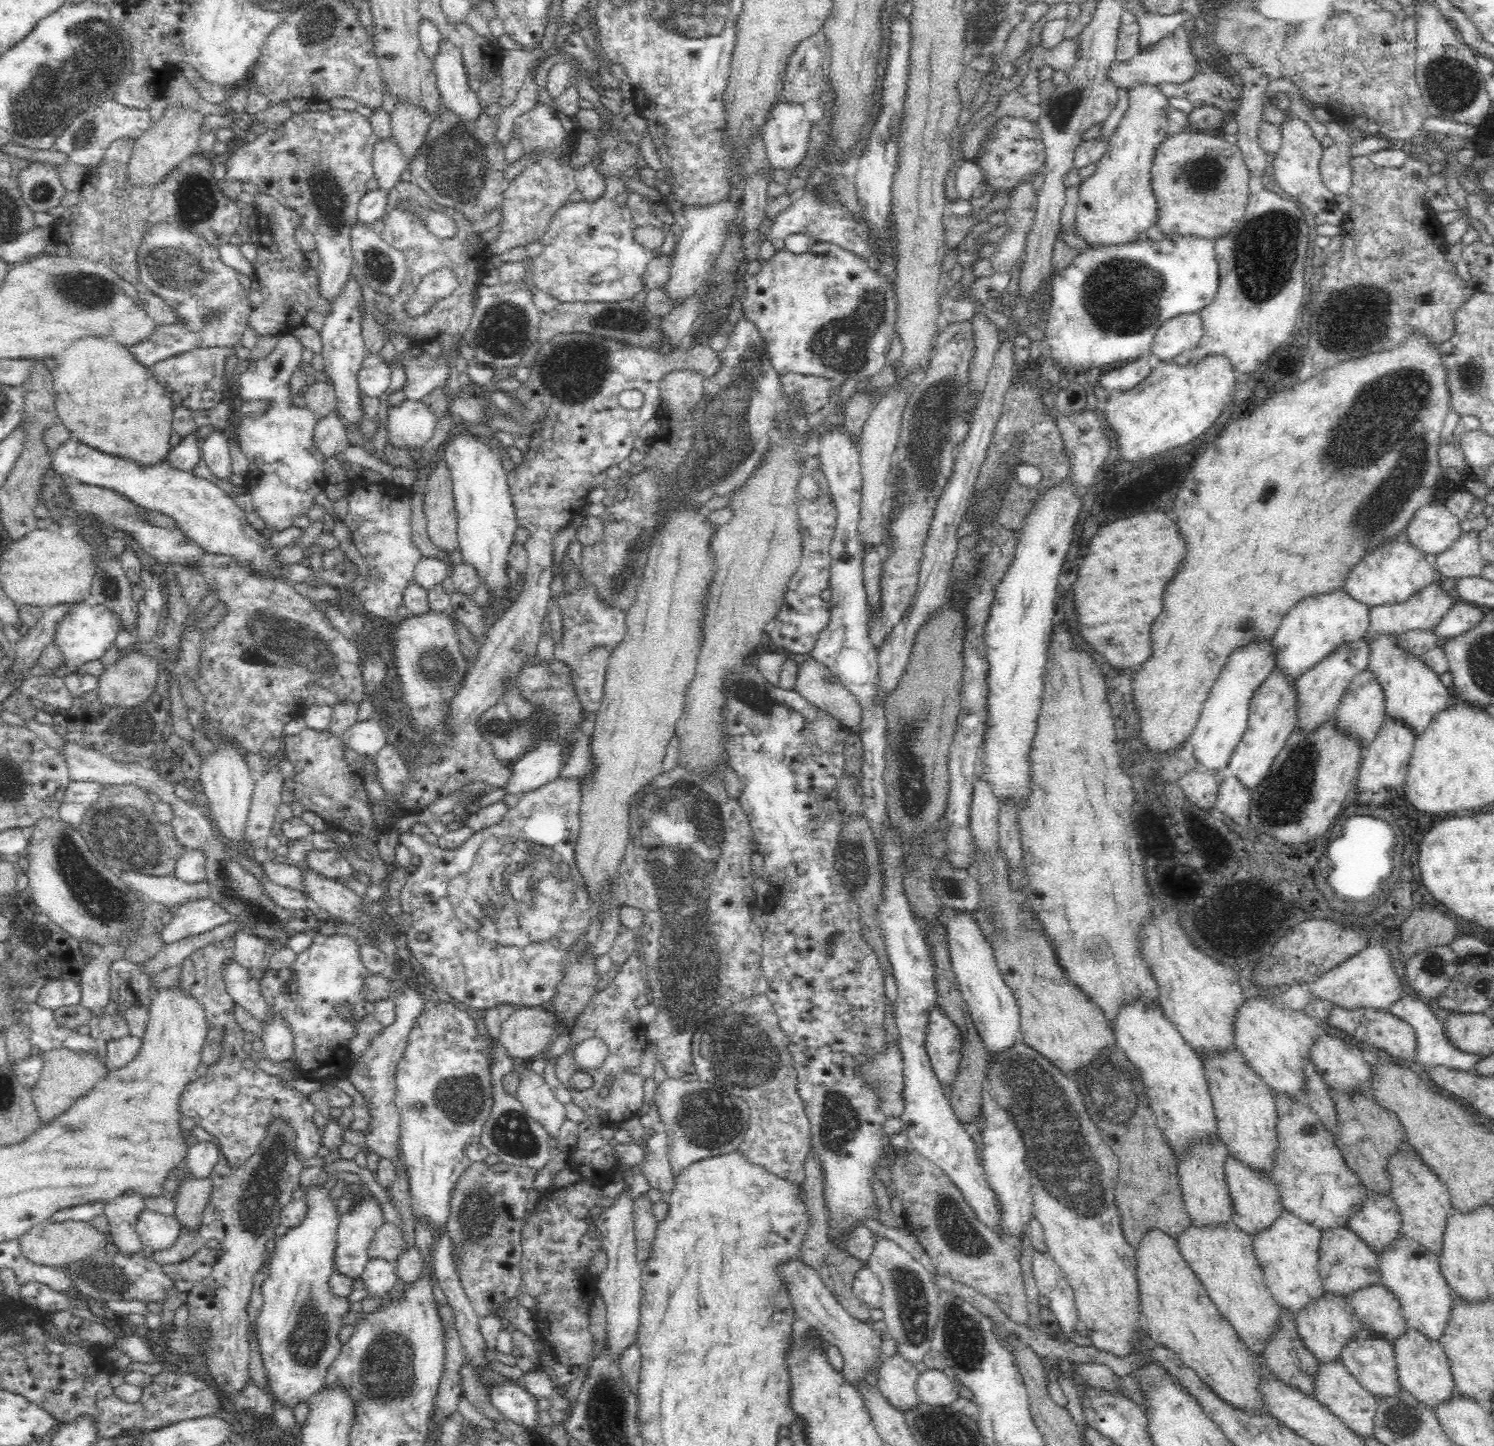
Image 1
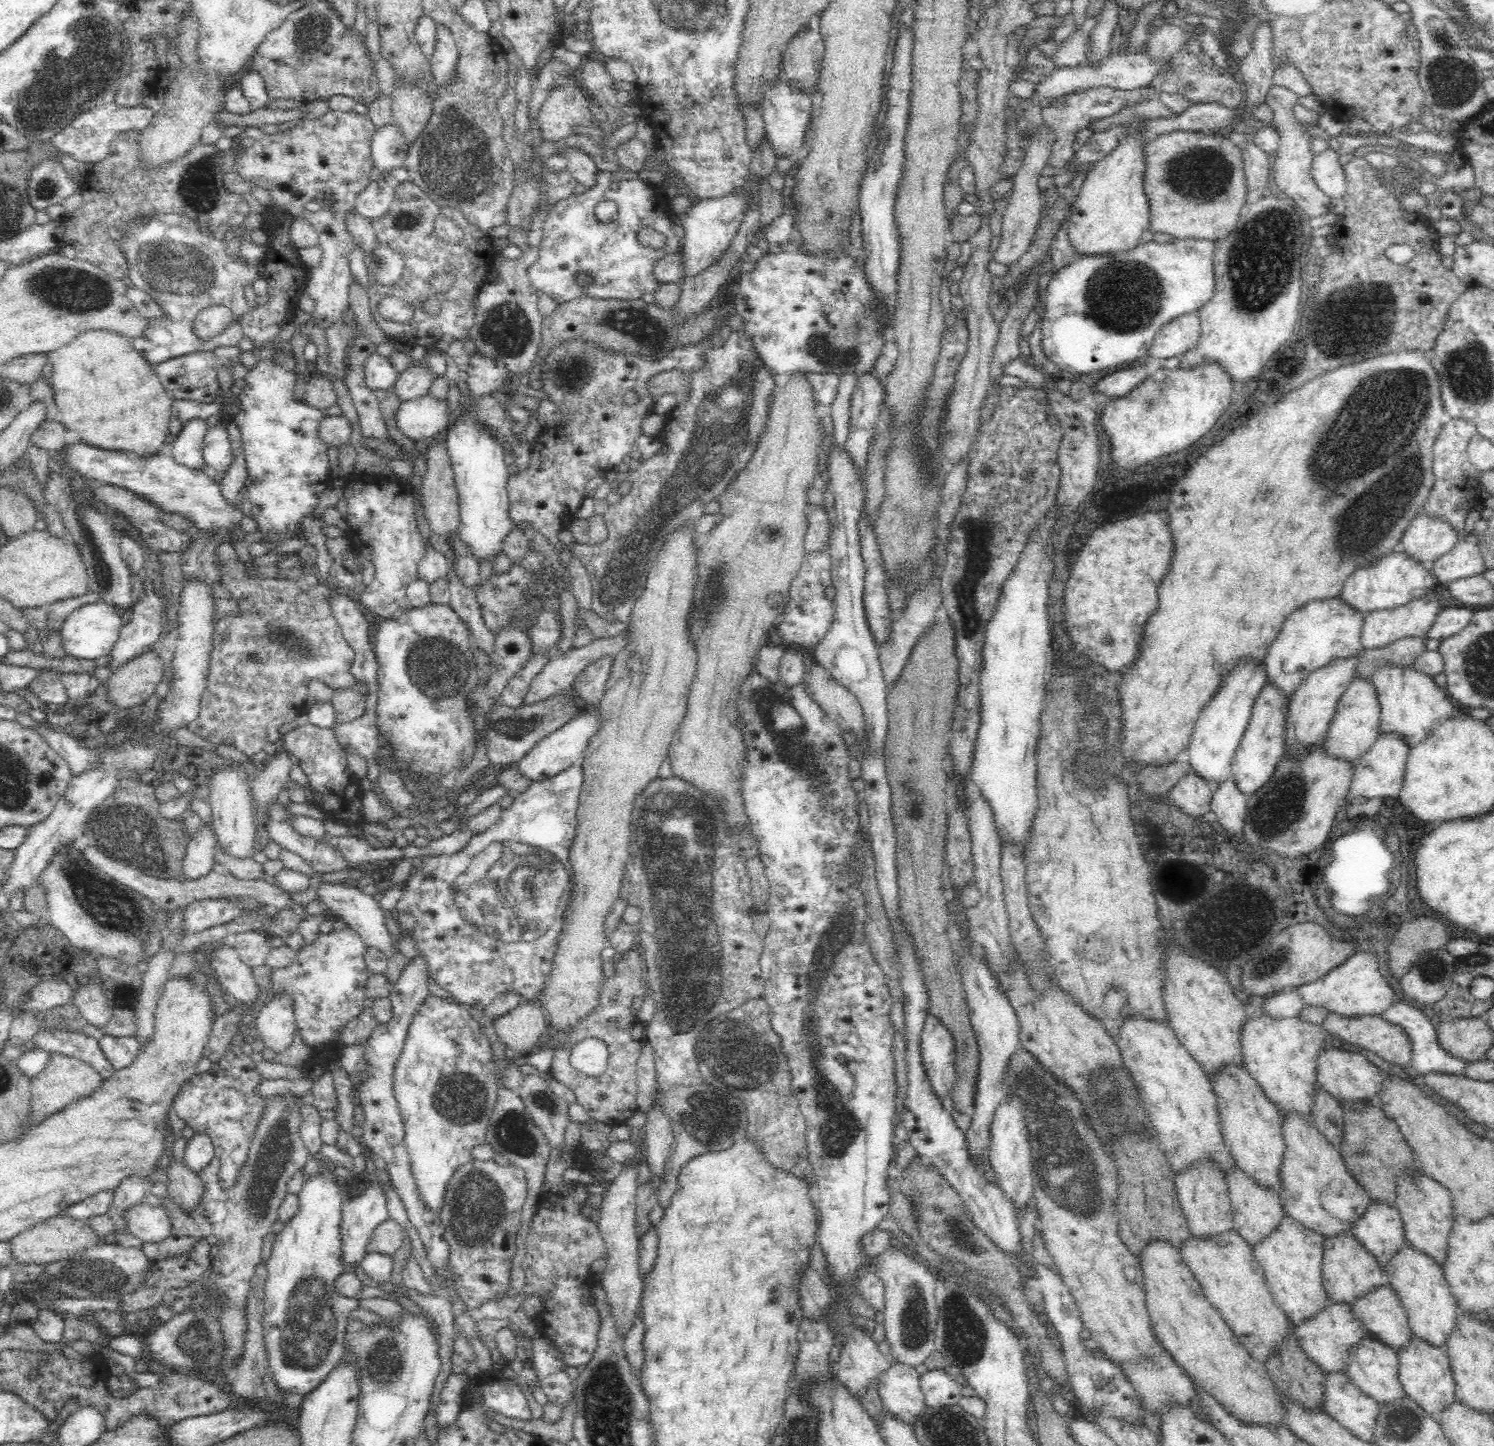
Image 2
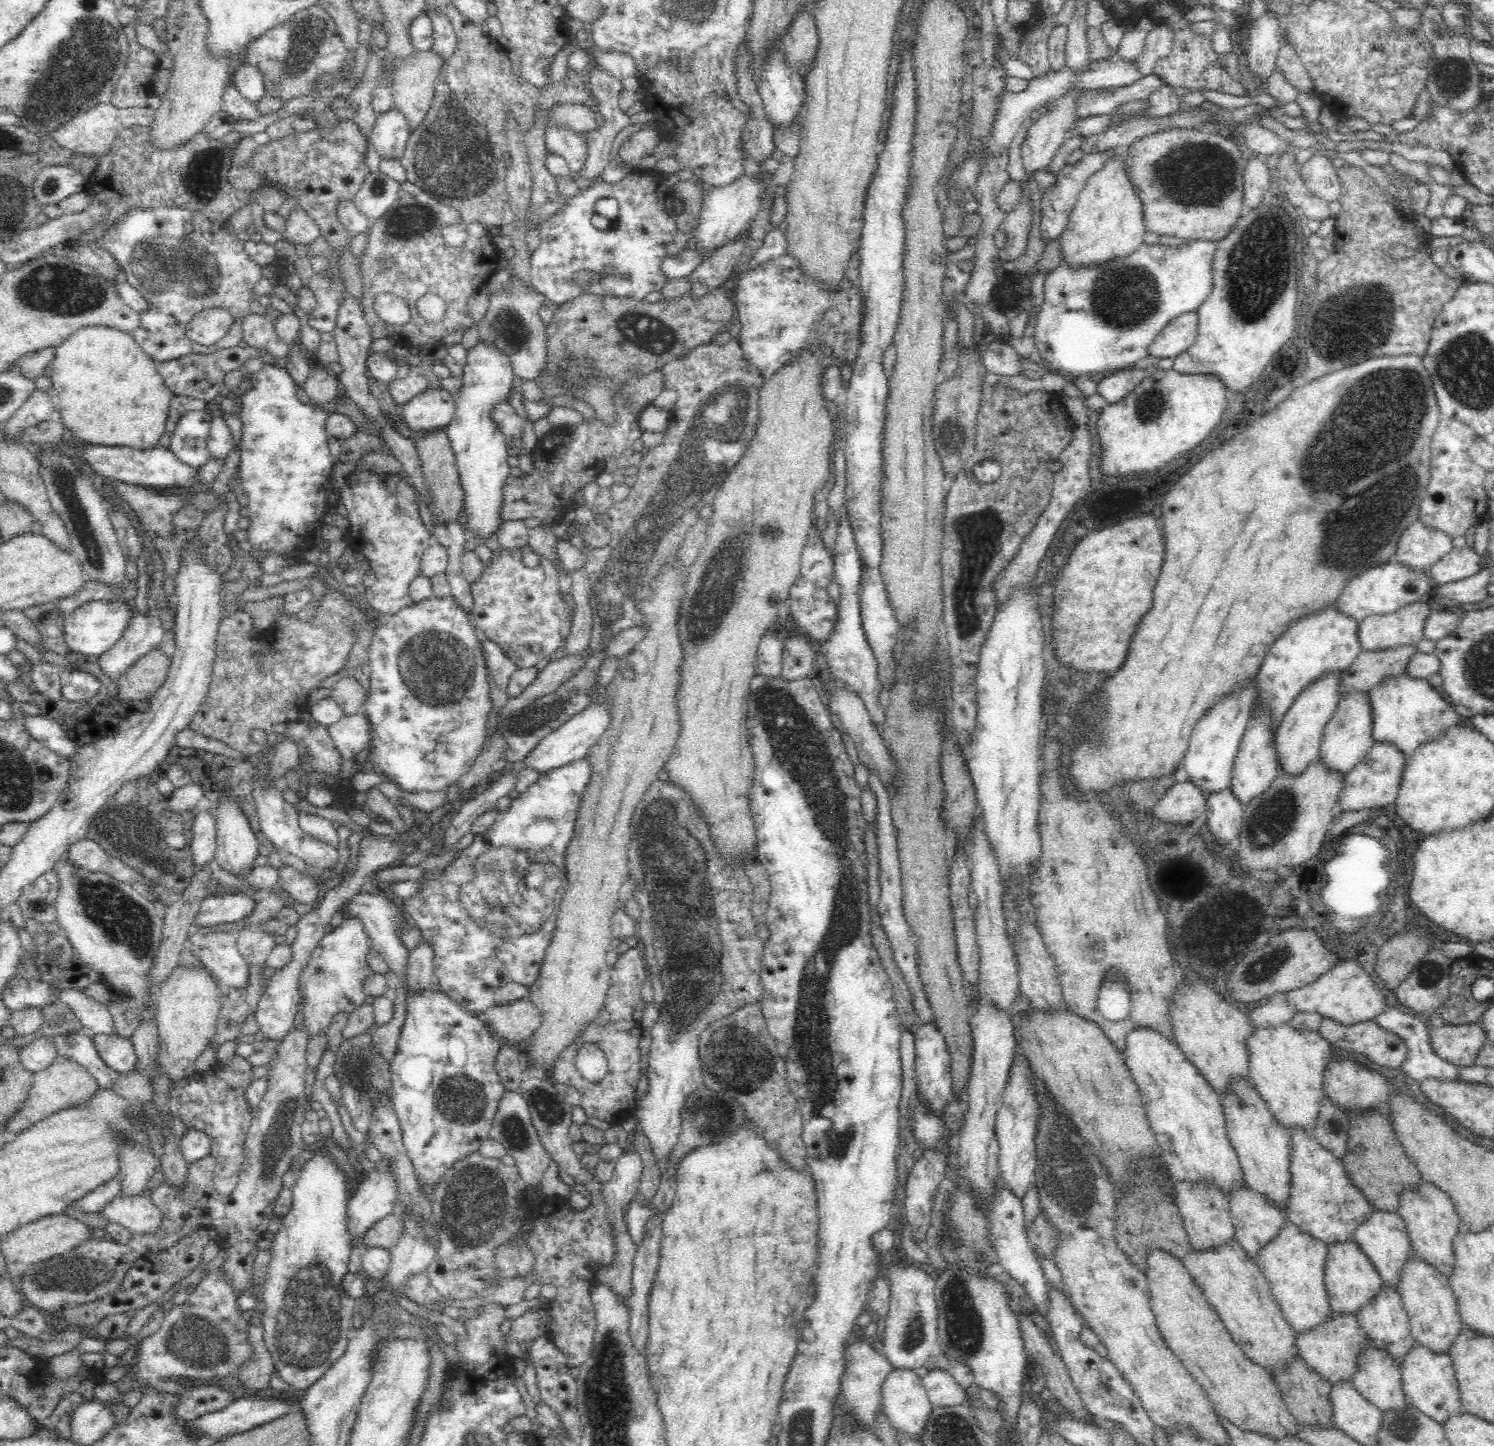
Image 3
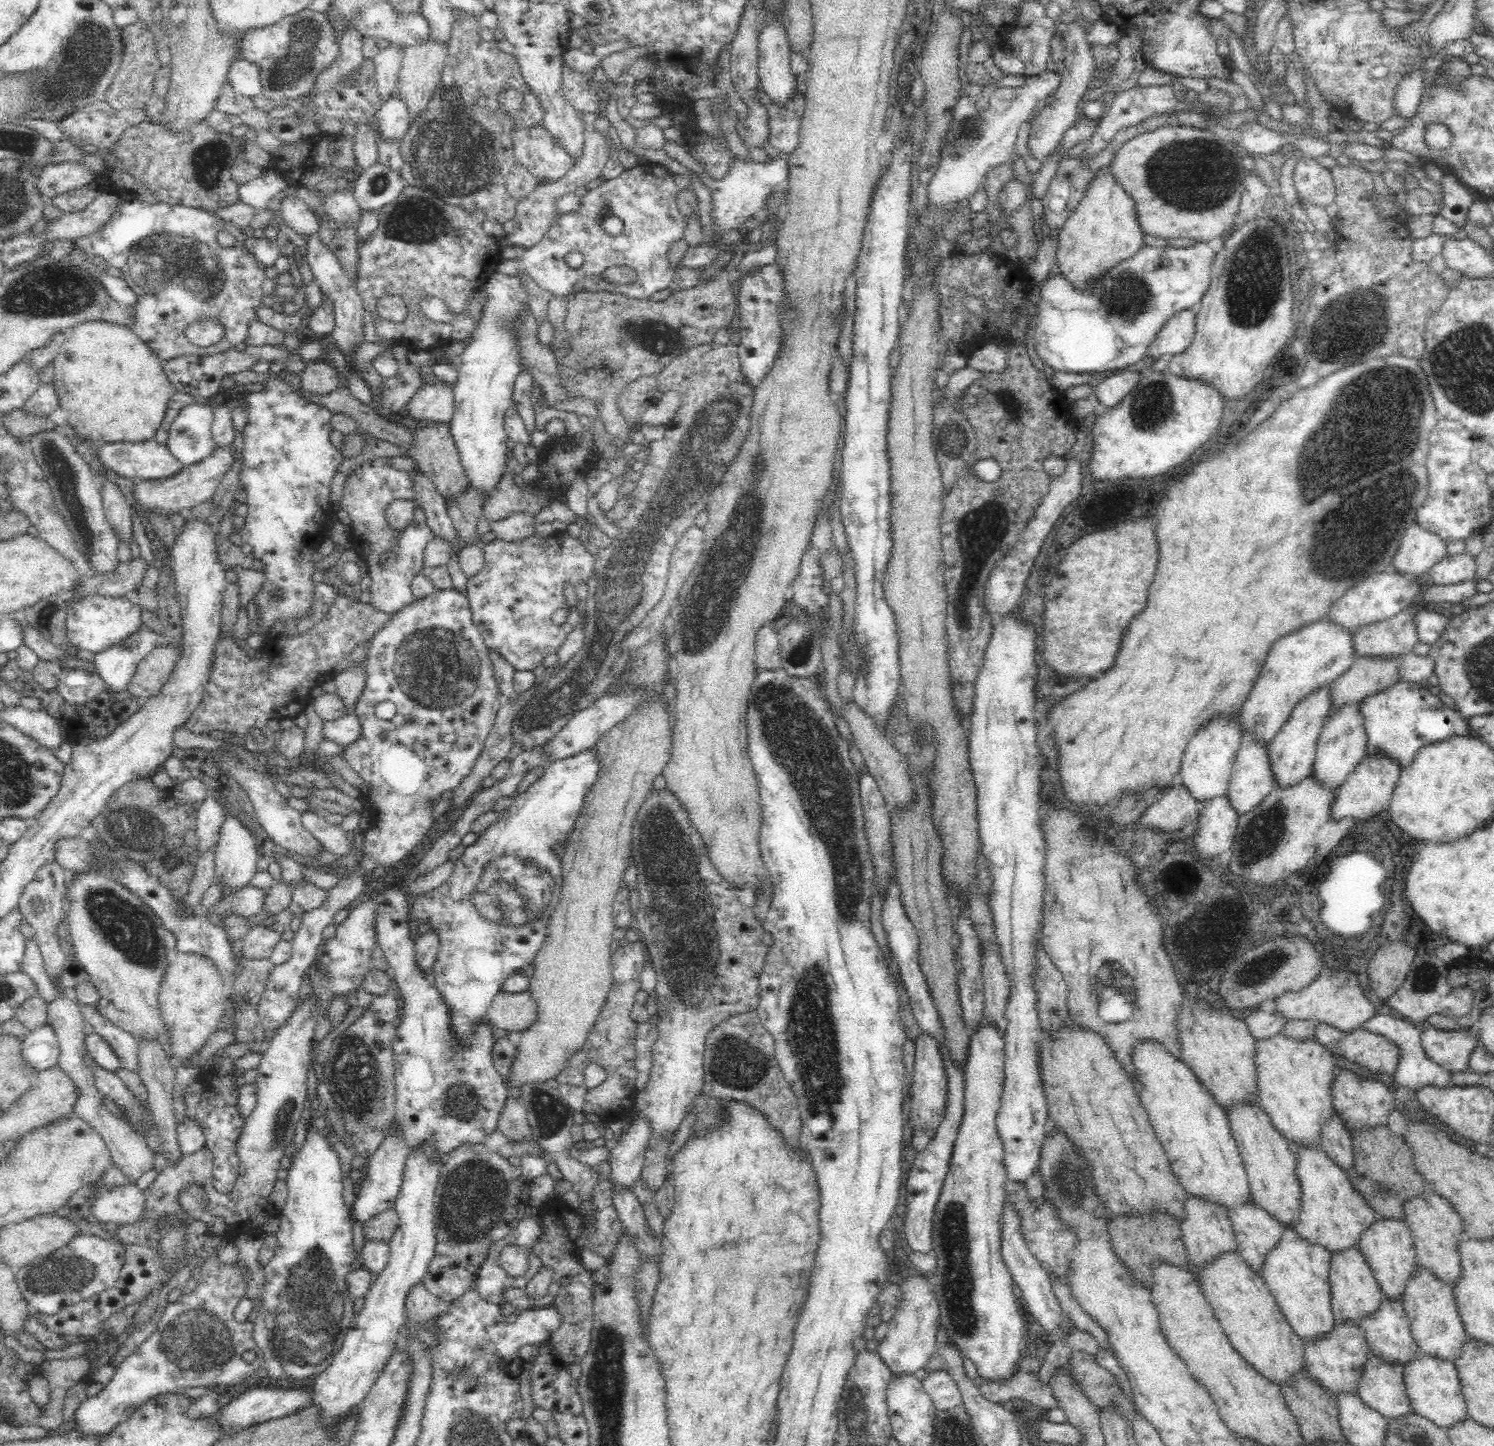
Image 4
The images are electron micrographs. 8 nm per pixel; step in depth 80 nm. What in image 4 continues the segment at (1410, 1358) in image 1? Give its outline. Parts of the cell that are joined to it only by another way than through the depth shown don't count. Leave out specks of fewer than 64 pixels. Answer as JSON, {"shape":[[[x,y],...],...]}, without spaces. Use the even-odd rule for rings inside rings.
{"shape":[[[1419,1352],[1414,1358],[1403,1364],[1403,1381],[1406,1386],[1406,1394],[1410,1398],[1411,1410],[1416,1414],[1424,1416],[1427,1420],[1442,1428],[1467,1418],[1466,1402],[1453,1360]]]}

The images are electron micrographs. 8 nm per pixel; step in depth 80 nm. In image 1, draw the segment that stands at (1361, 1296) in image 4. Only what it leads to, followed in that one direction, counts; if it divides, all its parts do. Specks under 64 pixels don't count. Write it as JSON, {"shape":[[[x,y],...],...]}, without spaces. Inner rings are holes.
{"shape":[[[1336,1225],[1322,1229],[1318,1254],[1318,1272],[1321,1276],[1323,1289],[1326,1291],[1348,1296],[1354,1289],[1381,1282],[1377,1253],[1347,1225]]]}

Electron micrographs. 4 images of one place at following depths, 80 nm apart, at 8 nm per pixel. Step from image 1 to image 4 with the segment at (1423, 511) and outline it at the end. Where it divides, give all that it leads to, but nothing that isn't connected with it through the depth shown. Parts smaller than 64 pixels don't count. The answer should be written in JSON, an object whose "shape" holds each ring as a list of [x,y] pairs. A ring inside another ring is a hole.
{"shape":[[[1415,522],[1405,530],[1398,552],[1393,556],[1392,567],[1401,574],[1419,577],[1448,554],[1447,545],[1442,537]]]}

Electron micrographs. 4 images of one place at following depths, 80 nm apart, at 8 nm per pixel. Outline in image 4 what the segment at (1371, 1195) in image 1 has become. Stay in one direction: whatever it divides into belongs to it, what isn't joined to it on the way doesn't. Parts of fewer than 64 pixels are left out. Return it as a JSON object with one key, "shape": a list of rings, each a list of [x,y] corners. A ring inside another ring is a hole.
{"shape":[[[1377,1216],[1364,1230],[1360,1231],[1356,1246],[1368,1261],[1385,1296],[1400,1297],[1405,1289],[1406,1279],[1416,1264],[1413,1238],[1406,1221],[1400,1217]]]}

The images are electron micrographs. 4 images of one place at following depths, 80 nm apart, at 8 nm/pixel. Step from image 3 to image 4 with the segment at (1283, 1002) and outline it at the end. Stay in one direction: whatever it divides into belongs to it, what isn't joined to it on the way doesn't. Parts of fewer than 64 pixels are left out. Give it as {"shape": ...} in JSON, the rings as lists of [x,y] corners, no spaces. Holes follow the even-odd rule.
{"shape":[[[1270,1004],[1250,1010],[1244,1019],[1255,1039],[1274,1036],[1289,1021],[1284,1013],[1276,1011]]]}

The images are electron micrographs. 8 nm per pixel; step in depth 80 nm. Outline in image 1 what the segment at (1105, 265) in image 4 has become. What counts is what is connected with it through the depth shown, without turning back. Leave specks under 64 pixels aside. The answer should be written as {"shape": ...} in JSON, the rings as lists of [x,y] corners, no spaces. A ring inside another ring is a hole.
{"shape":[[[1136,84],[1127,88],[1128,109],[1106,150],[1096,163],[1096,170],[1079,188],[1075,211],[1076,229],[1090,246],[1136,241],[1158,220],[1158,201],[1152,189],[1154,154],[1166,138],[1178,134],[1168,117],[1169,97],[1156,84]]]}

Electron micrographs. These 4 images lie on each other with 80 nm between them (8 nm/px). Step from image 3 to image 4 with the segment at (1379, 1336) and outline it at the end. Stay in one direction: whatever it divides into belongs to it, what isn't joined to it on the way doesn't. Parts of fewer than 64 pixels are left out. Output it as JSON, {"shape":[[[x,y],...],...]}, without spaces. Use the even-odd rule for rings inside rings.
{"shape":[[[1385,1296],[1378,1308],[1374,1312],[1361,1316],[1358,1323],[1364,1329],[1369,1351],[1384,1360],[1404,1364],[1419,1353],[1401,1297]]]}

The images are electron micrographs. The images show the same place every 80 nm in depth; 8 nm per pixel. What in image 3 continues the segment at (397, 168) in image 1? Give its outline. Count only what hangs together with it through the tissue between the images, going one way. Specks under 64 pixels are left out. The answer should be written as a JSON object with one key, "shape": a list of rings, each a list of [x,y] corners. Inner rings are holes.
{"shape":[[[390,110],[376,118],[373,126],[370,142],[380,156],[381,162],[384,160],[397,160],[401,162],[408,142],[409,130],[403,116],[395,110]]]}

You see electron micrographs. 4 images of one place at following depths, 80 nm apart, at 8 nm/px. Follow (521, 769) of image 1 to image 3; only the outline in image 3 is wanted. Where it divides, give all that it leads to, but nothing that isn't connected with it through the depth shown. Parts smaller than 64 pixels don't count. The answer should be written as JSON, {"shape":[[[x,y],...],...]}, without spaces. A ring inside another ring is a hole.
{"shape":[[[592,703],[577,716],[562,724],[561,728],[541,738],[540,742],[523,758],[523,766],[542,776],[584,758],[587,750],[602,736],[608,723],[610,723],[610,717],[608,717],[605,703]]]}

